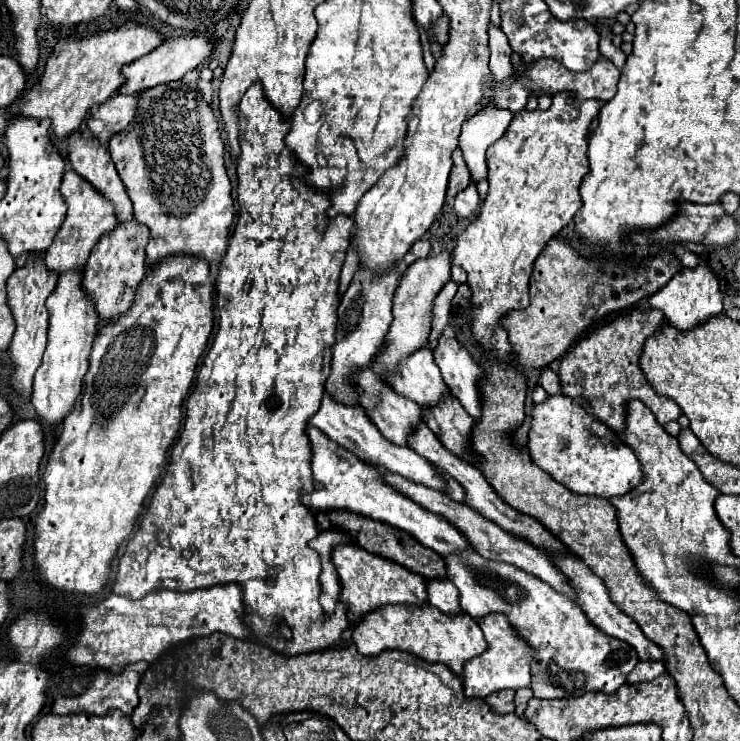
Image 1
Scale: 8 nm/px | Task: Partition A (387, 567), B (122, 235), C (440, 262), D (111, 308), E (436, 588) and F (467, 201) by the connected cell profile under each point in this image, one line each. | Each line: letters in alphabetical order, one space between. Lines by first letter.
A
B D
C
E
F

